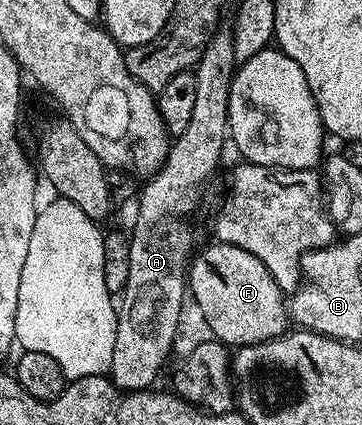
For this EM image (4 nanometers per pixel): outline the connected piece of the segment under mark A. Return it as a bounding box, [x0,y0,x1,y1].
[109,30,237,392]

